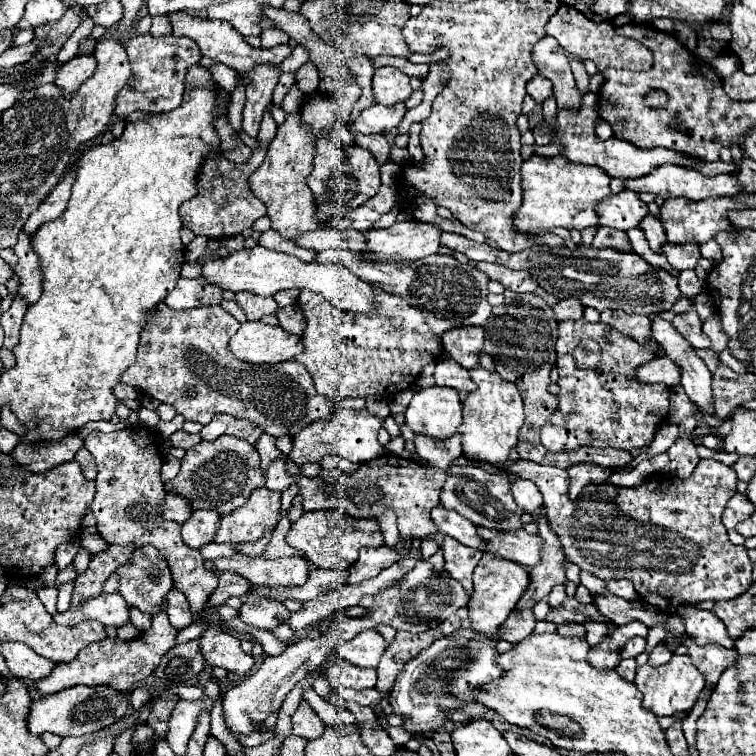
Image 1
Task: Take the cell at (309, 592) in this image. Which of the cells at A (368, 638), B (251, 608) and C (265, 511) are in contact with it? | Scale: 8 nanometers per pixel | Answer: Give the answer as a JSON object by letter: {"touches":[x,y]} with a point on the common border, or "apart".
{"A":"apart","B":{"touches":[265,596]},"C":"apart"}

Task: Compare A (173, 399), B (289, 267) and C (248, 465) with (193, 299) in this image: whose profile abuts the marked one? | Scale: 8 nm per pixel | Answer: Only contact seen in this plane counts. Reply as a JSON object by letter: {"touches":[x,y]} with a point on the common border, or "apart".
{"A":{"touches":[188,308]},"B":{"touches":[211,283]},"C":"apart"}

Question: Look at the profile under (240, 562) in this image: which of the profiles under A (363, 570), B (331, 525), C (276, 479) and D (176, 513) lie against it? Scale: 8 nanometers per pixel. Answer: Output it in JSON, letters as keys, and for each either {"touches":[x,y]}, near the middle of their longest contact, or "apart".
{"A":"apart","B":{"touches":[306,559]},"C":"apart","D":"apart"}

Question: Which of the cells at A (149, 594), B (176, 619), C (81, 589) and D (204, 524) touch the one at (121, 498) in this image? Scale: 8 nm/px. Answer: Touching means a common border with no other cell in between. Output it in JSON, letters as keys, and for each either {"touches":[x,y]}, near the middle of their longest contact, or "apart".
{"A":{"touches":[163,557]},"B":{"touches":[187,601]},"C":{"touches":[123,544]},"D":{"touches":[184,541]}}

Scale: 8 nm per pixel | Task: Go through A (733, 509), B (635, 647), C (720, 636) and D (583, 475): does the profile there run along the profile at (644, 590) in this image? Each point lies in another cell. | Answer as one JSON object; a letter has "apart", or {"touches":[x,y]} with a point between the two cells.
{"A":{"touches":[724,509]},"B":"apart","C":{"touches":[685,604]},"D":{"touches":[582,489]}}

